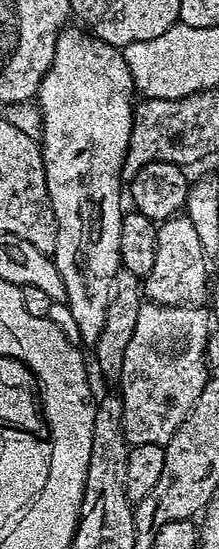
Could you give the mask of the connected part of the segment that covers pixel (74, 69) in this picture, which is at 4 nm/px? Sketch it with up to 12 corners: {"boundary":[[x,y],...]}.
{"boundary":[[67,26],[38,87],[56,270],[81,343],[119,279],[136,89]]}

